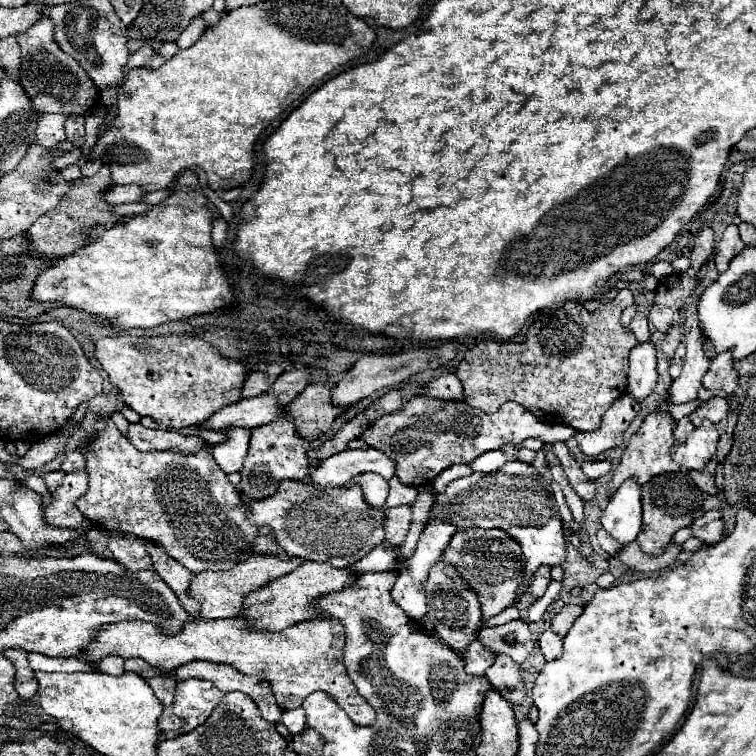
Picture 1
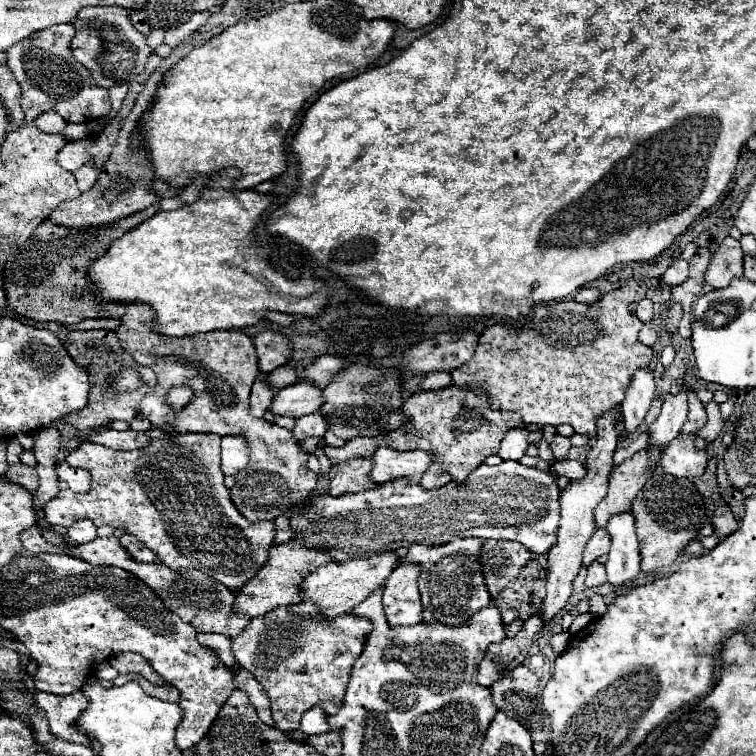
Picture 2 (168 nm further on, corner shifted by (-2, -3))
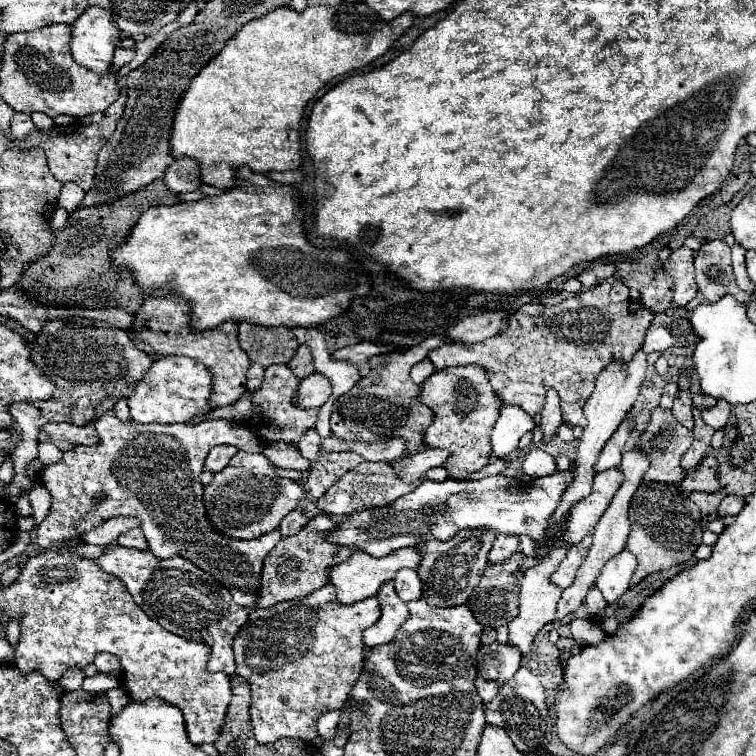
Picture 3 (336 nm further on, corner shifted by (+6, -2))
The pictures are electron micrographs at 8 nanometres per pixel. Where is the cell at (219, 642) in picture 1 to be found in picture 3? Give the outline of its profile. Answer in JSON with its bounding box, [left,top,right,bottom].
[234,583,380,743]

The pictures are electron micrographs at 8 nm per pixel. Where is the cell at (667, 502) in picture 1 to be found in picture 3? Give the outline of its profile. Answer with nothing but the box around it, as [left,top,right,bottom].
[626,483,724,585]

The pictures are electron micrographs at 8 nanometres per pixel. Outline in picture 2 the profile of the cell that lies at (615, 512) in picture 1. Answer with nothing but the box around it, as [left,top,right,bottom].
[606,512,640,586]

